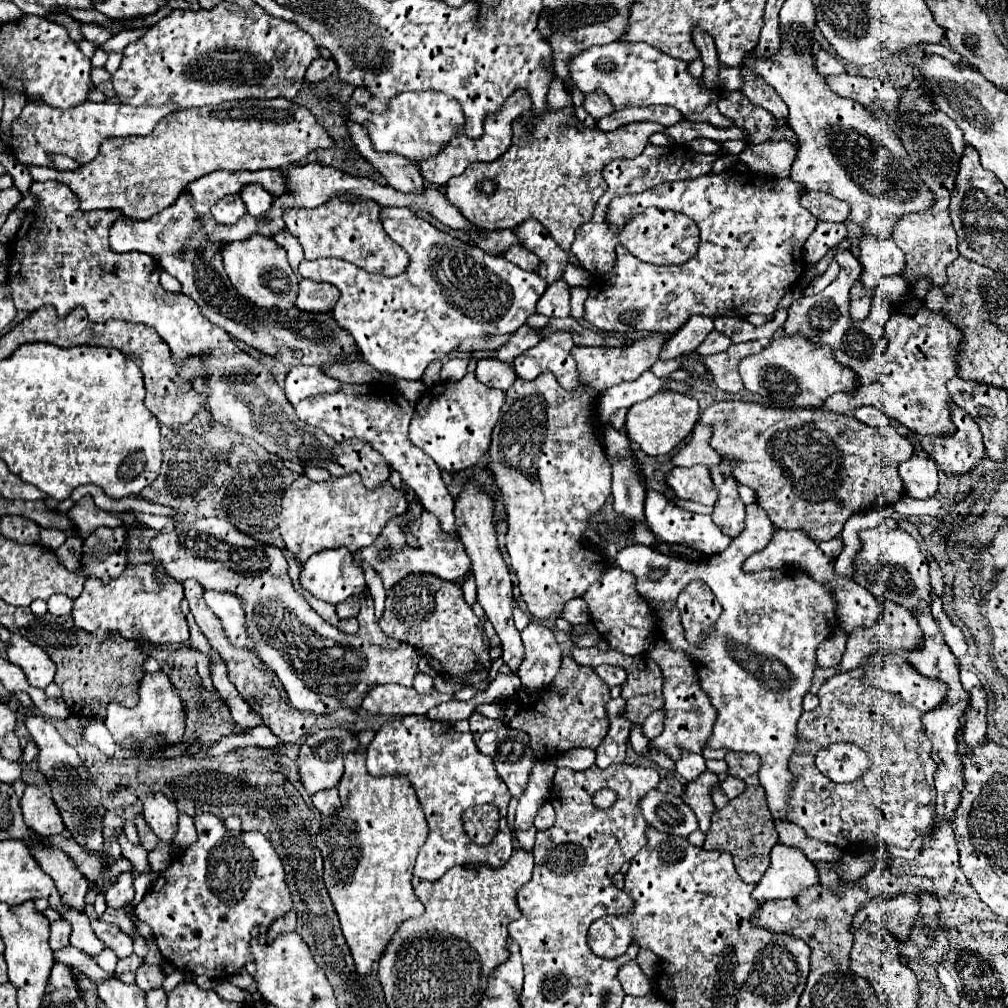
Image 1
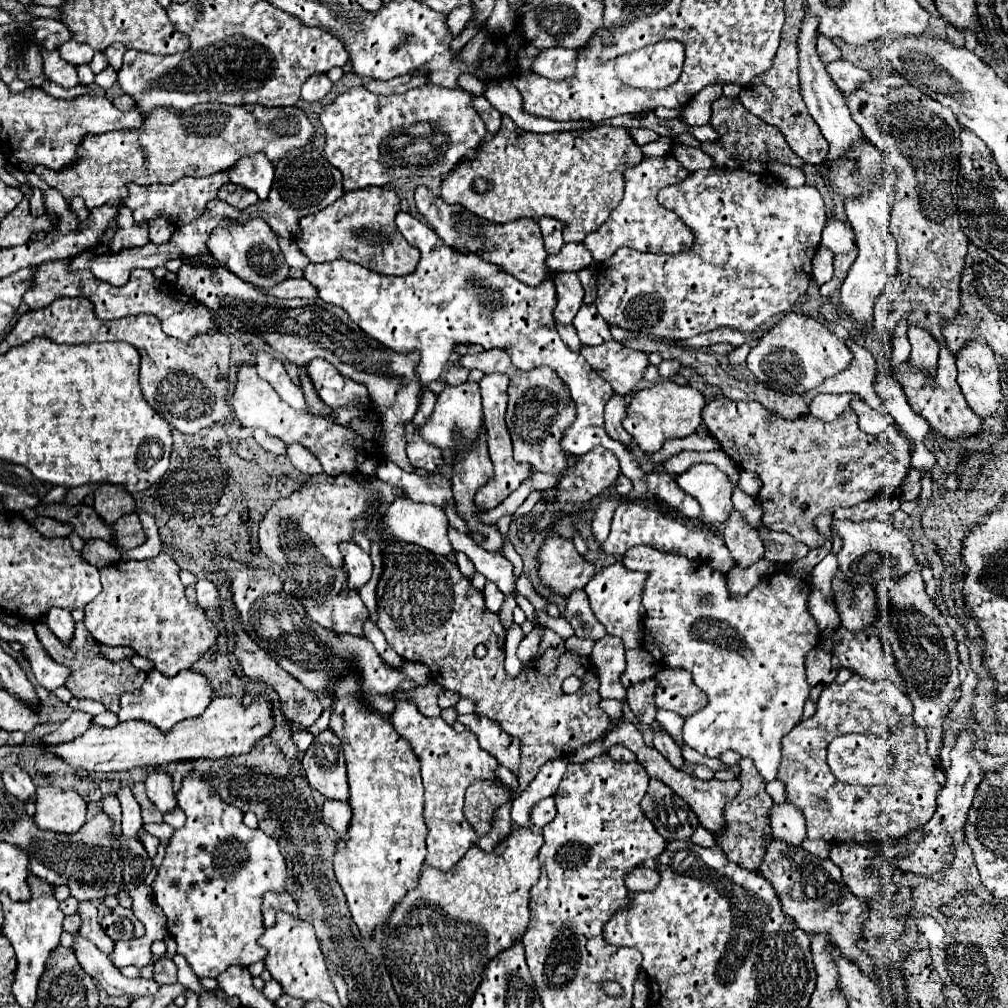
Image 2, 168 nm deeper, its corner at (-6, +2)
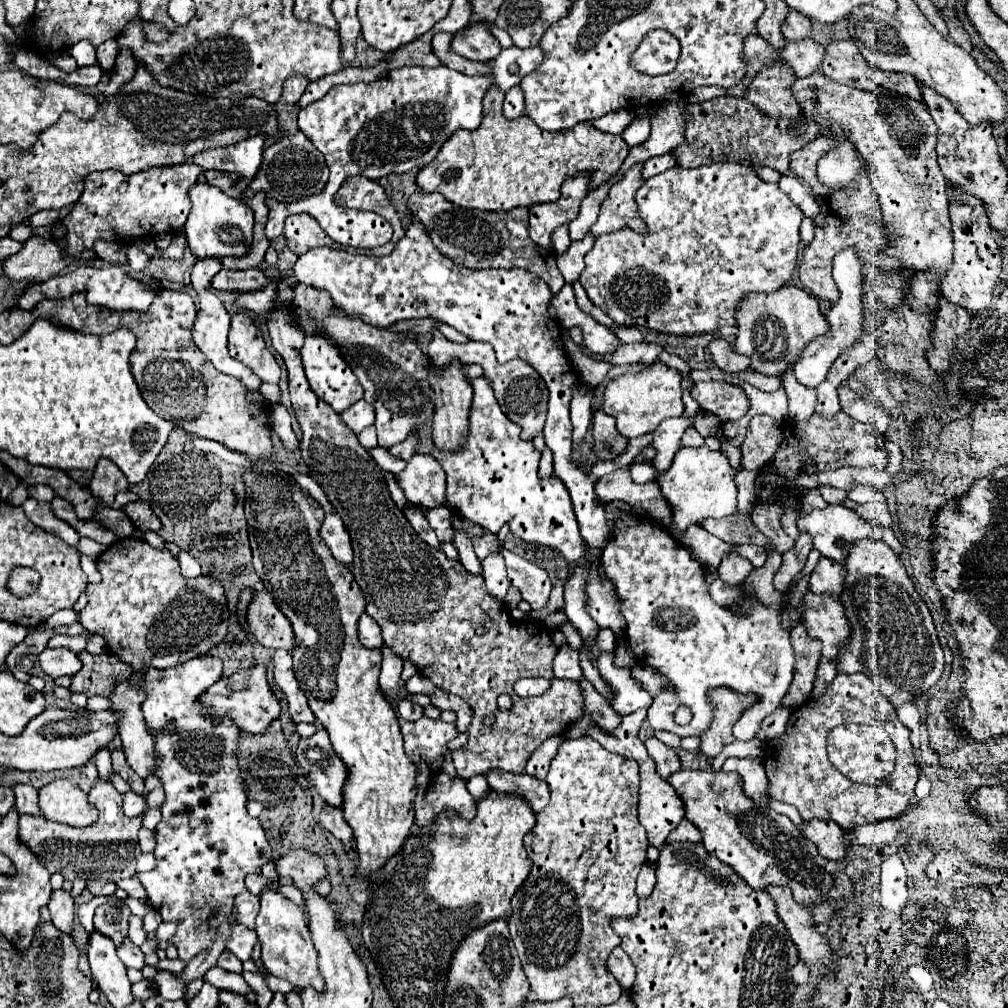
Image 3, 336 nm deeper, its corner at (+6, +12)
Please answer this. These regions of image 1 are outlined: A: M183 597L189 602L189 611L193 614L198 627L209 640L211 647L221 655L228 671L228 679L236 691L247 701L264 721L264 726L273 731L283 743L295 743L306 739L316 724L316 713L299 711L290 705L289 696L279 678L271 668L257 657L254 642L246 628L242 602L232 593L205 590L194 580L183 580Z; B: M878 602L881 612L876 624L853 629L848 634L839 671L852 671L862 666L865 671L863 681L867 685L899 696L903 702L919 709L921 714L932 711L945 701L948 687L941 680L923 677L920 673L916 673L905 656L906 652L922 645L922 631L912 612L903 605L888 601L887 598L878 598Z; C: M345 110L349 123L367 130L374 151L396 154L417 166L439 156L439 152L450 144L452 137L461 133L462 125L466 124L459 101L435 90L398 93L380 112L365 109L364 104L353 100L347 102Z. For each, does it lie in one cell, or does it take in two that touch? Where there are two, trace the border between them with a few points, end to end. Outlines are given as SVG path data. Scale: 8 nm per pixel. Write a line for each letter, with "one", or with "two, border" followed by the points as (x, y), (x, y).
A: two, border (205, 590), (202, 594), (202, 599), (220, 621), (228, 640), (236, 647), (255, 652)
B: two, border (904, 655), (878, 650), (861, 665)
C: one

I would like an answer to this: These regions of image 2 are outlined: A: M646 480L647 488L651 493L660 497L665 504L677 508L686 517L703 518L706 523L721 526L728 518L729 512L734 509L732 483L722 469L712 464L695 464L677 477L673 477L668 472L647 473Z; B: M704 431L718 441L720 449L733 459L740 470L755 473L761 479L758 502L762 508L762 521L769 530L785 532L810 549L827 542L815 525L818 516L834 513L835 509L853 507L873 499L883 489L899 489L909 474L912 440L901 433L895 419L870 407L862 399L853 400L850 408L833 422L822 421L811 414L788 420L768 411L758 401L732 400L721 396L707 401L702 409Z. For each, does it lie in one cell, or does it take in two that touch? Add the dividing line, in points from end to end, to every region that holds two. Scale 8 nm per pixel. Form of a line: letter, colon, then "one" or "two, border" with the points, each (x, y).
A: two, border (675, 477), (676, 484), (699, 503), (702, 517)
B: two, border (850, 407), (857, 417), (858, 426), (869, 434), (877, 434), (891, 424), (895, 425)

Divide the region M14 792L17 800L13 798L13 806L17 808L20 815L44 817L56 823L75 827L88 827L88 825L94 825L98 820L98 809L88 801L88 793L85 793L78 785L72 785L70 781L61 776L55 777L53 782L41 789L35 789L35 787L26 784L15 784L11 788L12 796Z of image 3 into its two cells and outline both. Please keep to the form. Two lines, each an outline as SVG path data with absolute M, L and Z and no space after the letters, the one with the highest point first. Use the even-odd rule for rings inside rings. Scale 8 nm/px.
M57 776L53 782L38 789L38 804L44 818L56 823L64 823L75 827L88 827L98 820L98 809L88 801L88 793L78 785L72 785L67 779Z
M15 784L11 788L12 796L17 797L14 799L14 807L17 808L17 812L20 815L32 815L33 817L44 817L44 813L41 812L38 804L38 789L26 784Z

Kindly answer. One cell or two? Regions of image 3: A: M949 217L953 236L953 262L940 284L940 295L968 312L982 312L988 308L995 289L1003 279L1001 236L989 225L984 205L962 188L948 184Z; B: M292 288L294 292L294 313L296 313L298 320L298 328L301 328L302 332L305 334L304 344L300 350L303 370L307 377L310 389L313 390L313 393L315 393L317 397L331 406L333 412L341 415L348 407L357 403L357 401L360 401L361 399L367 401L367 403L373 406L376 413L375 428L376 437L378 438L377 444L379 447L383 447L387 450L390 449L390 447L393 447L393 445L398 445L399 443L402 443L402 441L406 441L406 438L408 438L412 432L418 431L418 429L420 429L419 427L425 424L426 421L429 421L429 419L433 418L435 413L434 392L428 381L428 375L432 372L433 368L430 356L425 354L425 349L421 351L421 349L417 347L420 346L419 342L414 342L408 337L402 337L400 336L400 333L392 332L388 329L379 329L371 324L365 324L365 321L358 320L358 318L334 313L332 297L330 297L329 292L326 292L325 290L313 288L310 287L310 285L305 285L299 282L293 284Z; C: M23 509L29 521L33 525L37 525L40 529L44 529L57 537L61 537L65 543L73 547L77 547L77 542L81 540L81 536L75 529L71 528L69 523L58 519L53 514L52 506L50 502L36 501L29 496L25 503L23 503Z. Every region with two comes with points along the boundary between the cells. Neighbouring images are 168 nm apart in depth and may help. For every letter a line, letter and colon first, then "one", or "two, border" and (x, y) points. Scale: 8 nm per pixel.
A: one
B: two, border (305, 334), (322, 333), (332, 339), (362, 387), (362, 398)
C: one

